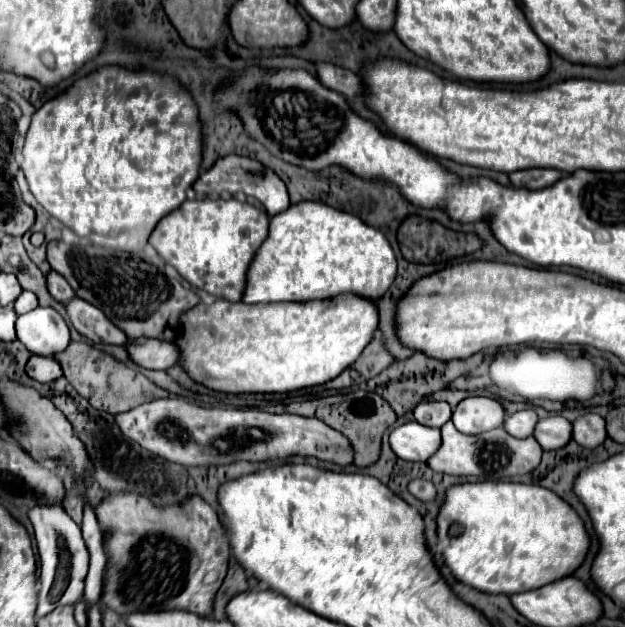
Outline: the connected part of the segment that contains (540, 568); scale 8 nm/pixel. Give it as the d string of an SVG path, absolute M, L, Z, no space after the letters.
M474 482L450 486L438 514L444 562L464 584L488 594L520 594L572 576L584 562L590 536L576 510L536 484Z

